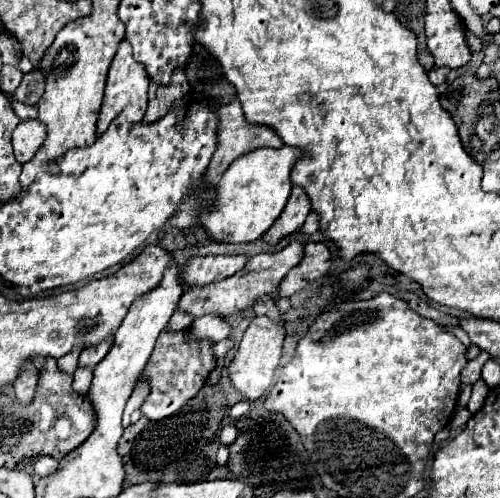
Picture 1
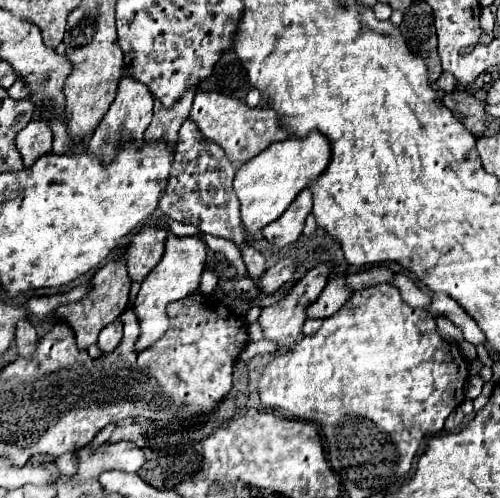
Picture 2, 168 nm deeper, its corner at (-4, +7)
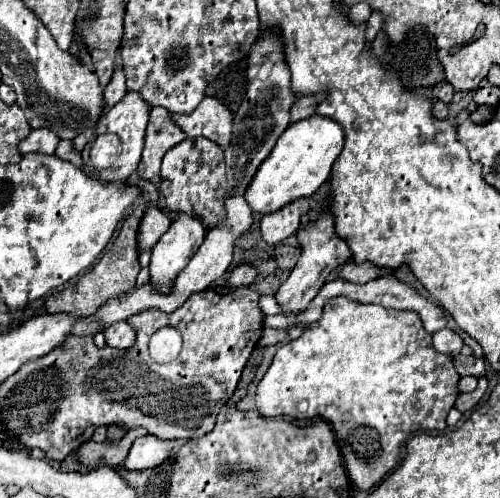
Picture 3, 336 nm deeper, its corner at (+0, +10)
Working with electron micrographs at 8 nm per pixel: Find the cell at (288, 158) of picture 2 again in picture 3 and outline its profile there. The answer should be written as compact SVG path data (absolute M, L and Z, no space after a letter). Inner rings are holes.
M310 116L300 120L284 130L278 138L276 146L268 154L268 158L258 166L252 182L246 190L246 202L254 214L272 214L292 200L312 196L330 176L334 160L340 156L344 146L344 132L342 128L324 116Z

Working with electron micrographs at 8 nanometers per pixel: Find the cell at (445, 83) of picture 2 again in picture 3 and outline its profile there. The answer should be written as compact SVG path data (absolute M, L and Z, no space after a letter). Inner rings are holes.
M438 82L438 84L432 88L432 92L434 92L434 98L438 98L438 100L442 100L442 102L450 102L452 96L454 96L454 90L452 90L452 86L450 86L448 82Z

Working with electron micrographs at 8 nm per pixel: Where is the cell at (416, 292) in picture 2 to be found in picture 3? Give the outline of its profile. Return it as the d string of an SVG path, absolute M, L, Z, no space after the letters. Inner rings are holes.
M344 264L338 268L338 278L342 280L350 280L350 282L356 282L356 284L364 284L364 282L370 282L378 276L384 274L384 268L378 268L378 266L372 266L372 264Z

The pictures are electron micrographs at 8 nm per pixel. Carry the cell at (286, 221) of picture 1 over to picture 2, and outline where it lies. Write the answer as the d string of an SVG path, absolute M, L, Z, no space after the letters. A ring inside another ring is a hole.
M304 189L292 201L292 205L282 213L282 217L278 217L272 225L266 225L262 229L262 235L272 245L278 245L278 247L292 245L302 235L304 221L310 211L312 211L312 193L310 193L310 189Z

